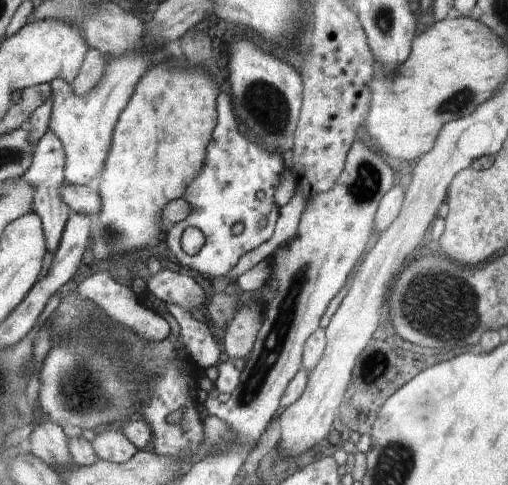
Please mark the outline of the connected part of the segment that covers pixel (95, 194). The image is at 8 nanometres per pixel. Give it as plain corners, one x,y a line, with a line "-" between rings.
98,178
86,187
74,187
66,185
64,182
61,198
73,213
87,215
88,217
100,215
103,208

